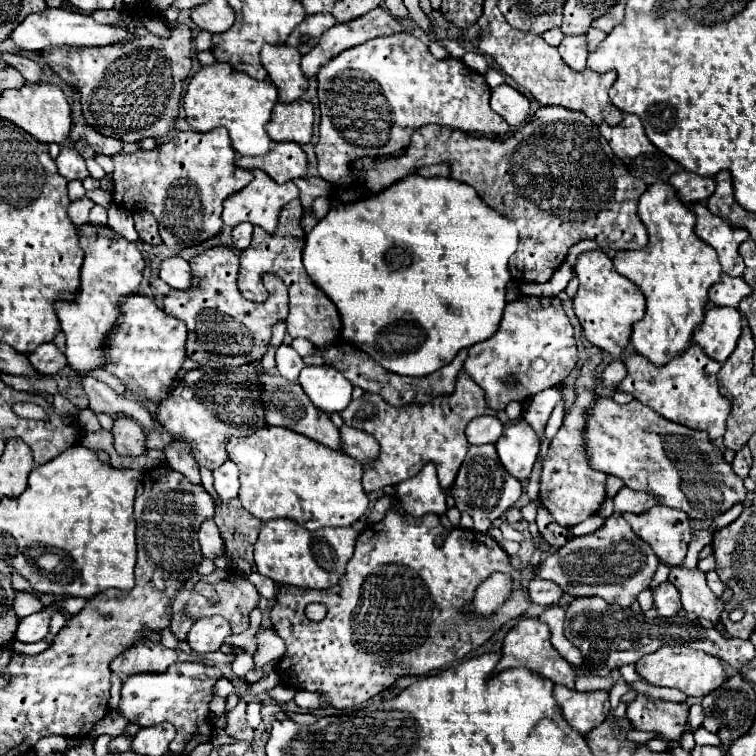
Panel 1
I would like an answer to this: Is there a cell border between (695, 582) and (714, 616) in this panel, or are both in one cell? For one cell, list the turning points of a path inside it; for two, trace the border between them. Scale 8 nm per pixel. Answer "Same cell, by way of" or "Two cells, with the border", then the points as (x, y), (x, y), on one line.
Same cell, by way of (707, 599)

